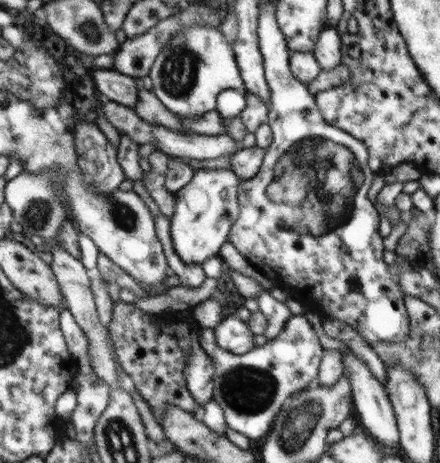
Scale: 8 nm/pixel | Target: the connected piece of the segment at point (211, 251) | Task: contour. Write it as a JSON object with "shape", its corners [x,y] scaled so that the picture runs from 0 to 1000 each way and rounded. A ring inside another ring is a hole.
{"shape":[[[452,363],[436,389],[395,417],[402,438],[386,471],[393,538],[425,570],[459,570],[470,557],[495,551],[518,523],[527,484],[543,471],[543,397],[548,391],[527,367]]]}

